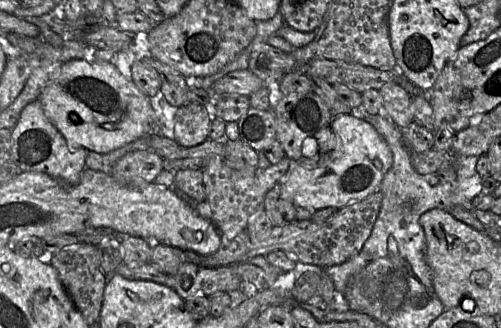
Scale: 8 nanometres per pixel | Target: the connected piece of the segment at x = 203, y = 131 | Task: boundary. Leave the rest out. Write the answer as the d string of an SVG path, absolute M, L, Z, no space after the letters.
M190 103L178 108L174 122L174 140L181 147L194 147L209 139L213 116L210 108Z

